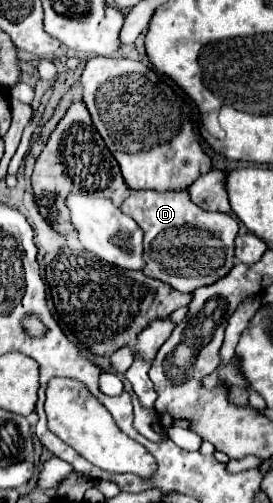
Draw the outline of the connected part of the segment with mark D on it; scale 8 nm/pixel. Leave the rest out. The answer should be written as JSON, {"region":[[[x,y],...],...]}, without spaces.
{"region":[[[151,189],[131,191],[131,195],[123,201],[121,211],[125,215],[133,217],[145,233],[143,235],[143,259],[145,259],[143,273],[147,277],[159,279],[181,293],[193,293],[199,287],[207,287],[207,285],[213,285],[215,281],[223,279],[235,265],[233,239],[239,231],[237,221],[229,213],[205,211],[205,209],[197,207],[189,197],[189,189],[171,191],[171,193],[155,193]]]}

